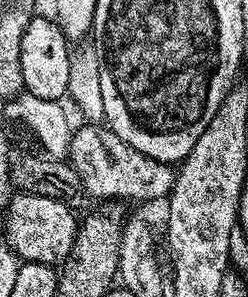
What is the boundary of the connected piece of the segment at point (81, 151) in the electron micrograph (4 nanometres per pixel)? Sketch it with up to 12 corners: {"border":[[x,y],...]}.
{"border":[[107,128],[73,129],[90,199],[167,199],[177,171]]}

